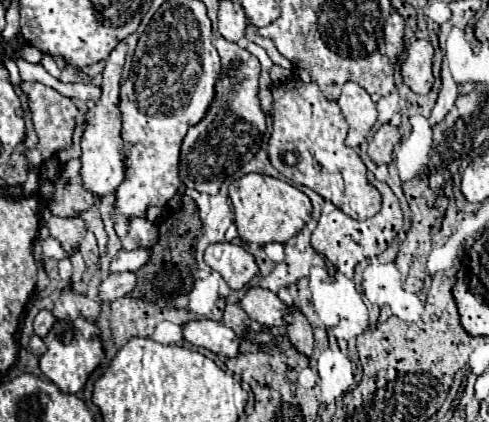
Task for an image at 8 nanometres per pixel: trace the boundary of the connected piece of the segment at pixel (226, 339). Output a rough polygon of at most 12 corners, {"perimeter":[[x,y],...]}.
{"perimeter":[[217,320],[183,324],[183,338],[219,356],[237,356],[239,340]]}

